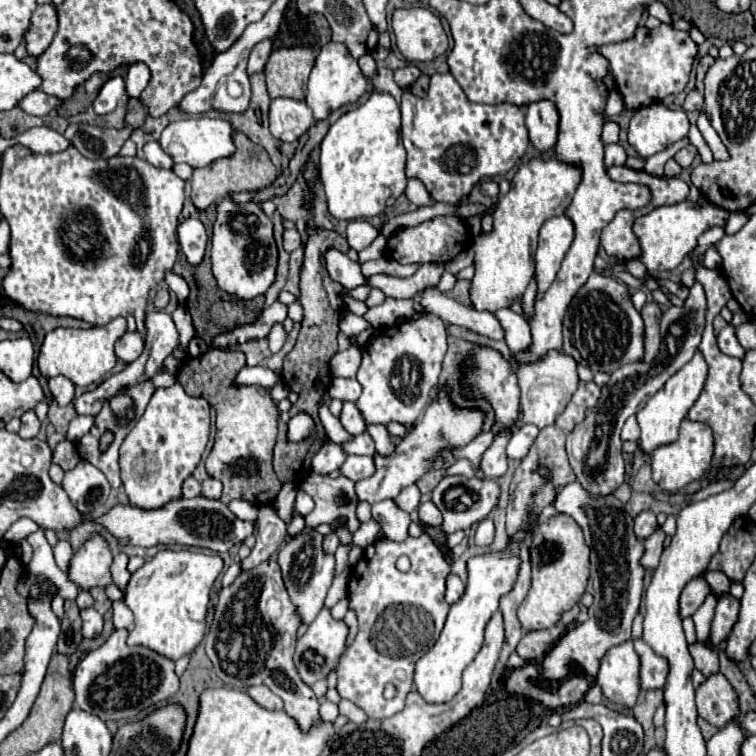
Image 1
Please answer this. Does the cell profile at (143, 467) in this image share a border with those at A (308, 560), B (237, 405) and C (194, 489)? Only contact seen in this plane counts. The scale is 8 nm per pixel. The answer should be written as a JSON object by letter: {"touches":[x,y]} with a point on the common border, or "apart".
{"A":"apart","B":{"touches":[192,395]},"C":{"touches":[182,484]}}

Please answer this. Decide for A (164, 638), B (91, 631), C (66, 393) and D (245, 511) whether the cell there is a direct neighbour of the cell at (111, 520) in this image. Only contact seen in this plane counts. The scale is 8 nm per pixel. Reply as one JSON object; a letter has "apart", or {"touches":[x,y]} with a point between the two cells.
{"A":{"touches":[191,545]},"B":"apart","C":"apart","D":{"touches":[238,517]}}

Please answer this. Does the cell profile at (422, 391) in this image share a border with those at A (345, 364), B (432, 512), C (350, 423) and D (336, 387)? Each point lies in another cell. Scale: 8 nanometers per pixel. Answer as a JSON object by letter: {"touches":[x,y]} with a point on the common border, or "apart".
{"A":{"touches":[360,363]},"B":"apart","C":{"touches":[360,413]},"D":{"touches":[361,388]}}

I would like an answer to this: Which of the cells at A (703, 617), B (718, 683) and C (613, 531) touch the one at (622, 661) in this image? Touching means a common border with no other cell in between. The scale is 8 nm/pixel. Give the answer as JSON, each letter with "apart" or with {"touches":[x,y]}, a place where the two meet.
{"A":"apart","B":"apart","C":{"touches":[604,654]}}

